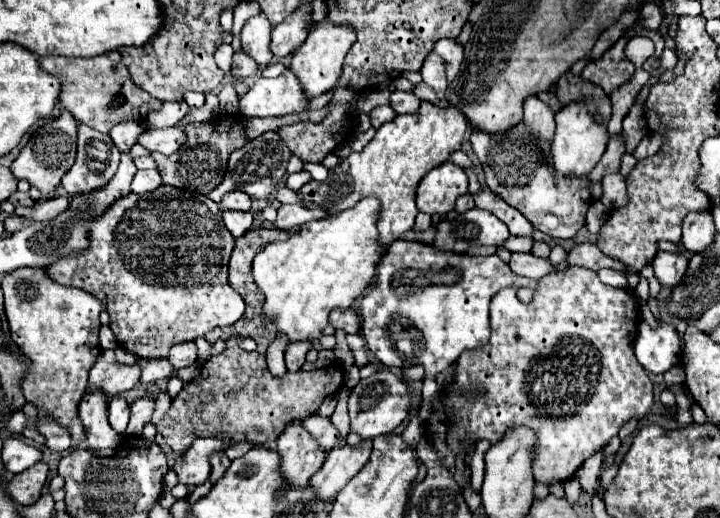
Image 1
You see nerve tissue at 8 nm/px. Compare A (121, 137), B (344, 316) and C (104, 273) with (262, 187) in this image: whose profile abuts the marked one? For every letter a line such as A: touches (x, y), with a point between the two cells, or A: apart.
A: apart
B: apart
C: touches (212, 199)

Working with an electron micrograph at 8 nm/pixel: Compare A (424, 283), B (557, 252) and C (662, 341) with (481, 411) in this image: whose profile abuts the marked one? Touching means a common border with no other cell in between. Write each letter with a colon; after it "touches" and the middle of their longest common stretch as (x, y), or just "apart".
A: touches (489, 322)
B: touches (564, 269)
C: touches (633, 350)

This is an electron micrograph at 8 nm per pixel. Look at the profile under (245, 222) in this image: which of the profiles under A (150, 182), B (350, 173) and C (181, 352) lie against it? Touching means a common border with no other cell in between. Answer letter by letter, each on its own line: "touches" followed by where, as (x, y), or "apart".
A: apart
B: apart
C: apart

